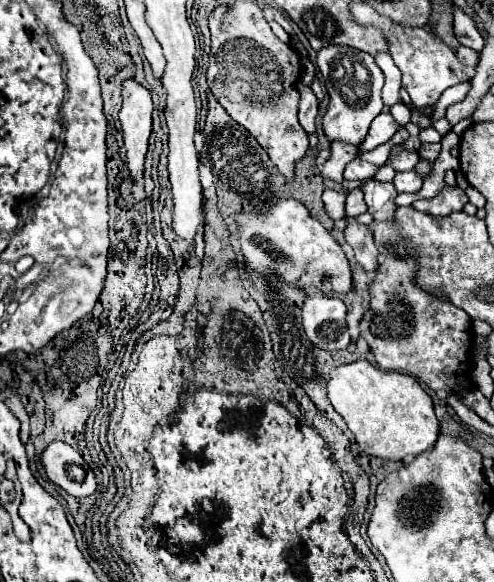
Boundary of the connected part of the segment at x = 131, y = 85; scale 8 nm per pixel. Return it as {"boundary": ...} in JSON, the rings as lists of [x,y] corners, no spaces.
{"boundary":[[[128,78],[122,84],[122,108],[120,124],[124,132],[126,146],[126,164],[132,178],[140,176],[144,170],[144,156],[148,150],[148,138],[152,132],[152,96],[142,84],[134,78]]]}

